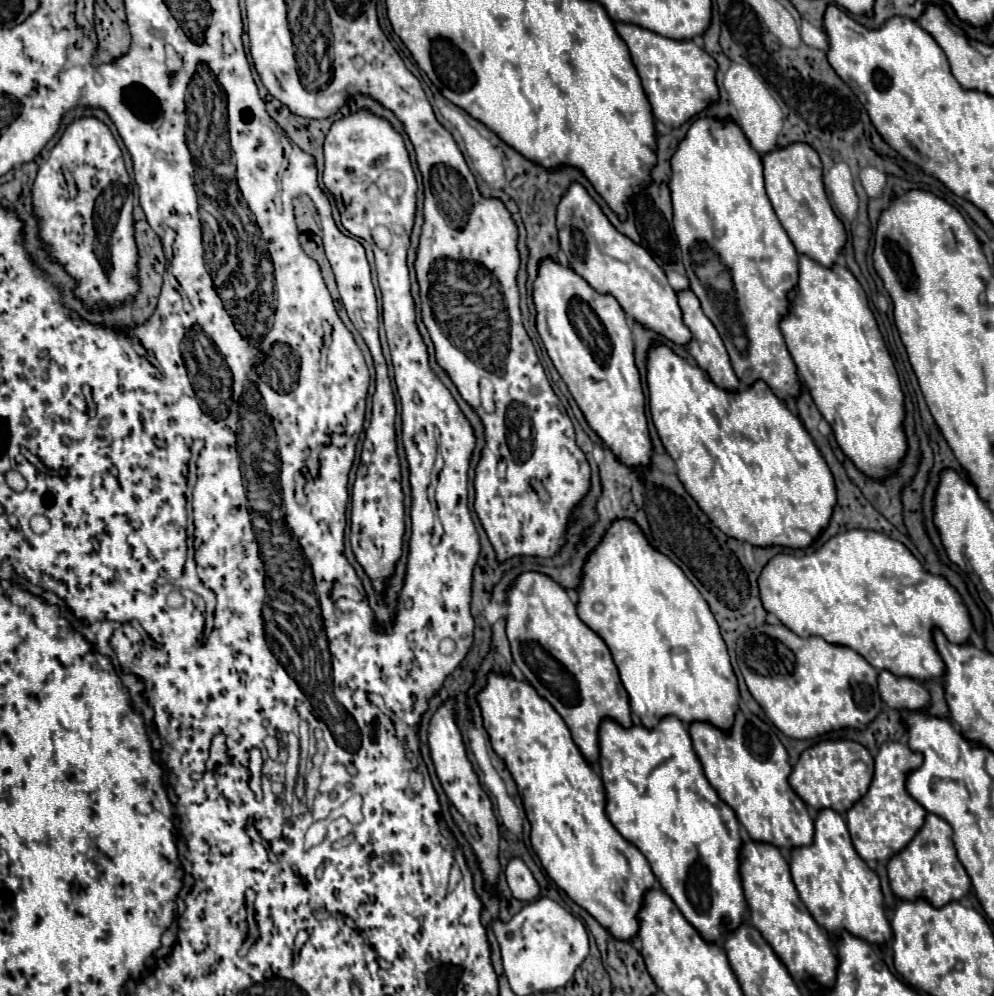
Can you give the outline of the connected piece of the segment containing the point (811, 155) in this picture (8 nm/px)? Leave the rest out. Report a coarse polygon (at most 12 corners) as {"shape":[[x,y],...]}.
{"shape":[[806,142],[766,152],[768,198],[798,254],[832,266],[846,232]]}

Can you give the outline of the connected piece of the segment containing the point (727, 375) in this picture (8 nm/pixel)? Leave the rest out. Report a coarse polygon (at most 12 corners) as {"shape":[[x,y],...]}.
{"shape":[[690,288],[678,292],[688,352],[712,382],[740,386],[726,346]]}

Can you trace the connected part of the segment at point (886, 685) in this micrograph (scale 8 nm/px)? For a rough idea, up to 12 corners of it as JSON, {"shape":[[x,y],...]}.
{"shape":[[878,674],[884,704],[898,710],[922,710],[930,694],[922,682]]}

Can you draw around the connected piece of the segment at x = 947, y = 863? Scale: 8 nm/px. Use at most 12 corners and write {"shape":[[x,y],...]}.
{"shape":[[928,812],[888,860],[902,900],[960,900],[970,878],[952,828]]}

